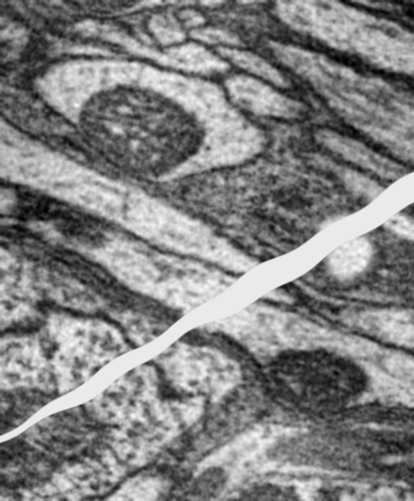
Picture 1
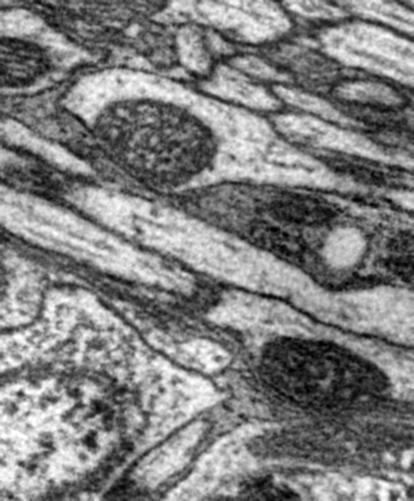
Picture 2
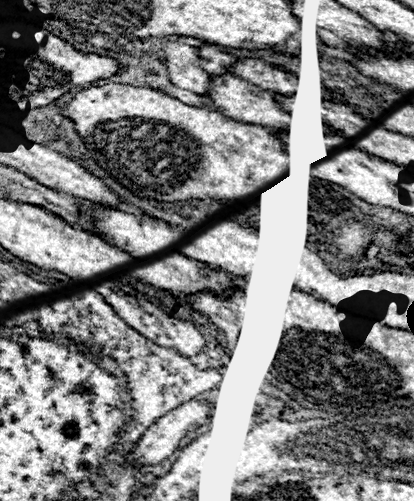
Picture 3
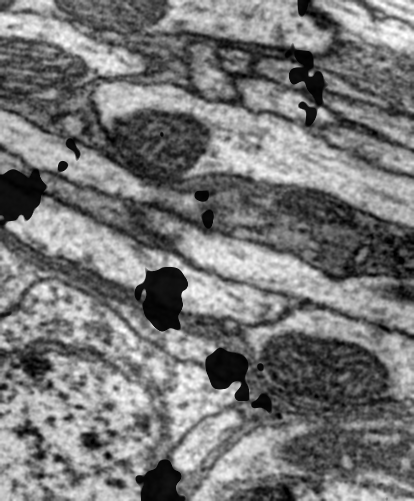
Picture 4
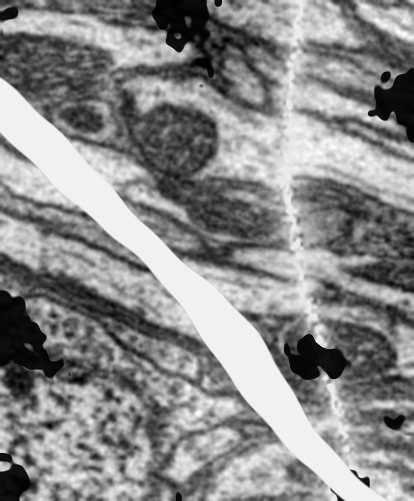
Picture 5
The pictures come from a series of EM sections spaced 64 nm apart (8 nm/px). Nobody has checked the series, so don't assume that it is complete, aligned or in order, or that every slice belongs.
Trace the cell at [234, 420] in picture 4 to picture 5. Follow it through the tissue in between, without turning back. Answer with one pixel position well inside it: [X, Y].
[189, 457]

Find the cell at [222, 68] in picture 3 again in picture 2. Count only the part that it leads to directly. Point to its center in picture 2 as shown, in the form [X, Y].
[216, 44]

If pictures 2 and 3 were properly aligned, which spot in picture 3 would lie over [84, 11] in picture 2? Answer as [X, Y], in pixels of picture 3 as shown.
[77, 23]

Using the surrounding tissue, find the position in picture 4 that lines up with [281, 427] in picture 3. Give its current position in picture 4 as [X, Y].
[264, 432]

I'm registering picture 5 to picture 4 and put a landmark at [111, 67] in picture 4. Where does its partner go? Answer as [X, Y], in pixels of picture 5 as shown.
[128, 55]

